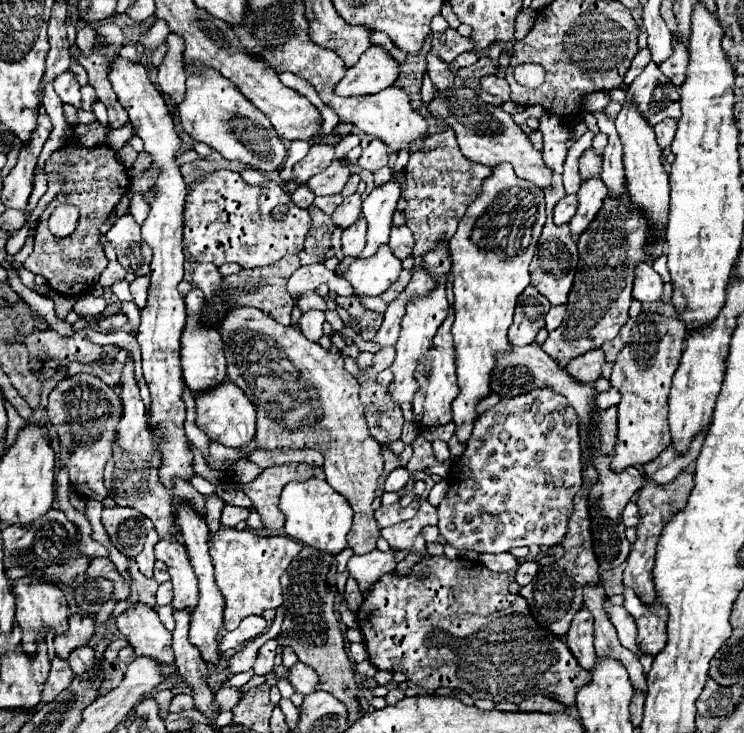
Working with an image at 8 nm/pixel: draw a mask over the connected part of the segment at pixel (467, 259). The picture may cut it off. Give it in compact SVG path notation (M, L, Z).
M498 164L492 168L492 176L488 176L476 196L474 202L468 204L466 214L458 222L458 230L454 238L450 238L448 250L452 258L452 288L454 288L454 314L456 320L452 324L452 336L454 336L454 350L456 350L456 374L460 392L456 400L452 402L454 412L454 424L456 424L456 436L460 442L468 442L474 418L476 418L476 404L490 392L490 372L496 364L496 352L510 350L508 342L508 326L512 324L512 314L516 306L516 298L524 292L524 288L530 284L530 260L534 256L534 248L538 244L538 236L546 222L546 210L544 210L544 192L518 178L514 174L514 168L510 164Z

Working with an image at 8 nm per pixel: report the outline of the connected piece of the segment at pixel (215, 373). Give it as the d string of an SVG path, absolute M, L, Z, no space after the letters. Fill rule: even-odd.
M192 288L190 294L186 294L186 308L188 308L188 326L182 334L182 378L186 380L186 386L196 396L198 392L208 392L210 386L218 386L226 382L226 360L224 360L224 344L216 330L204 328L200 324L200 314L204 308L204 296L202 290Z

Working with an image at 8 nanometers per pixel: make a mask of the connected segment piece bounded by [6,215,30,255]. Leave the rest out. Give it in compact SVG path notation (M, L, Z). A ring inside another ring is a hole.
M28 215L27 221L24 223L24 226L8 240L6 244L6 252L8 254L15 255L24 246L29 234L29 226L28 226L29 218L30 215Z

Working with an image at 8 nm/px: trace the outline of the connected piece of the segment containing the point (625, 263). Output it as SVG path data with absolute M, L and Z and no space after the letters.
M628 194L622 200L606 198L602 210L594 218L594 224L580 234L580 260L566 304L566 320L562 326L552 330L542 344L542 350L552 356L560 368L564 368L572 358L600 348L606 340L612 340L626 324L632 302L634 268L640 260L646 260L644 250L648 236L650 228L646 226L642 212L630 202Z

